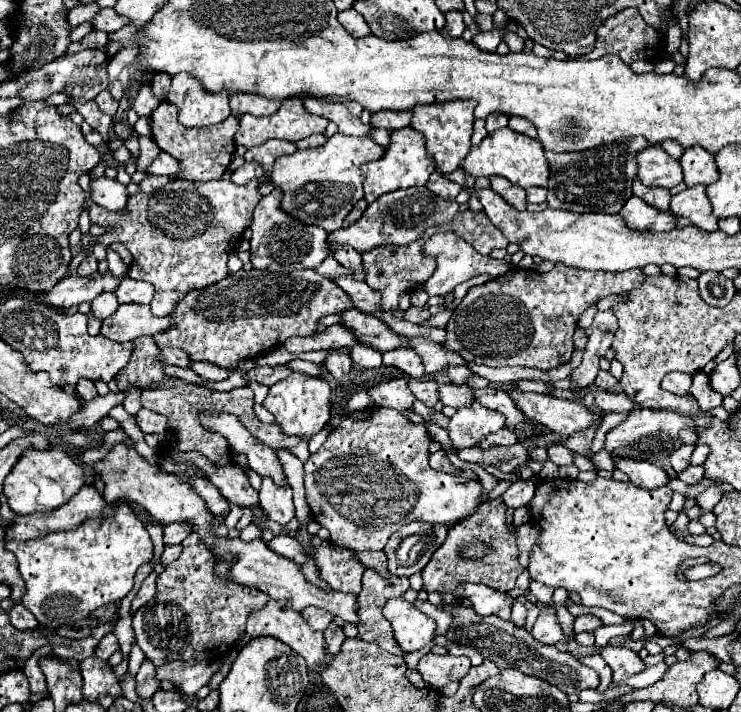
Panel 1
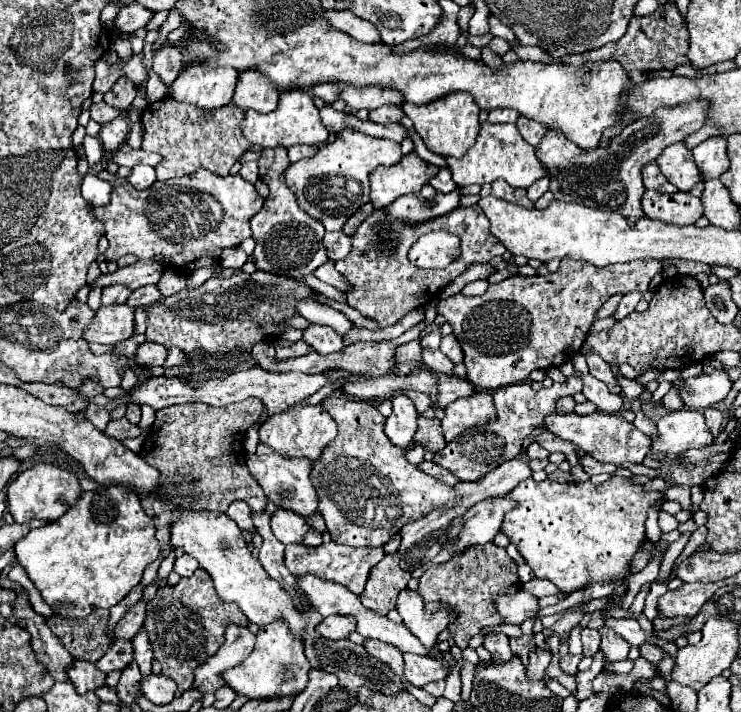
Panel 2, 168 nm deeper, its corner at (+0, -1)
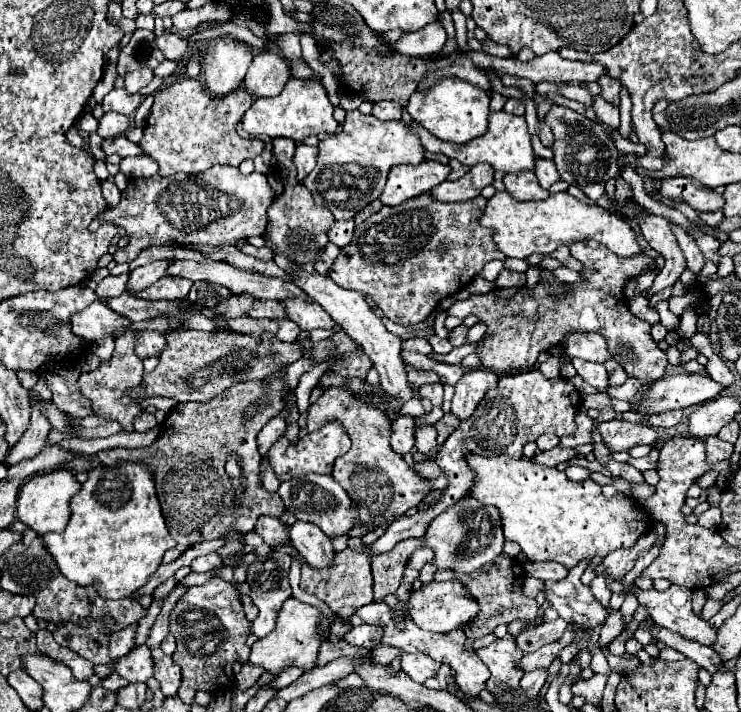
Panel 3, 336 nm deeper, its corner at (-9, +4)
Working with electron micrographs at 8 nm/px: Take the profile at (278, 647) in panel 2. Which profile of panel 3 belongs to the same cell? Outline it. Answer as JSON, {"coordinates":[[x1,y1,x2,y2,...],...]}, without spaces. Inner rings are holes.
{"coordinates":[[289,597,277,615,275,629,267,637,257,639,251,645,249,661,253,665,265,667,265,671,275,673,275,675,285,671,291,665,297,665,297,667,311,671,315,667,315,661,317,661,317,653,319,653,319,645,323,641,323,633,329,629,331,629,331,619,327,615,323,615,317,607,311,607,307,603,301,603,295,597]]}

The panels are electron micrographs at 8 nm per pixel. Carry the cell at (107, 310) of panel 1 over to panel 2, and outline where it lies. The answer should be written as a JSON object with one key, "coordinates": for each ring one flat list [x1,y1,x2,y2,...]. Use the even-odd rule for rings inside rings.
{"coordinates":[[108,286,102,292,102,304,110,306,110,304,124,304,130,296,130,290,126,286]]}

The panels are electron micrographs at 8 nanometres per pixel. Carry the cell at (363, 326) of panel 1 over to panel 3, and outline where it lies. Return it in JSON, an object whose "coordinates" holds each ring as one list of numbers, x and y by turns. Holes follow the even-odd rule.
{"coordinates":[[203,259,199,263,195,261,175,261,169,269,167,275,177,275,177,277,185,277,191,281,209,281,209,283,219,283,223,287,227,287,231,293,251,293,255,299,275,299,275,301,283,301,287,297,299,297,299,299,307,299,311,301,295,283,291,281,283,281,277,277,265,277,257,271,245,271,245,269,237,269,225,261,211,261,211,259]]}

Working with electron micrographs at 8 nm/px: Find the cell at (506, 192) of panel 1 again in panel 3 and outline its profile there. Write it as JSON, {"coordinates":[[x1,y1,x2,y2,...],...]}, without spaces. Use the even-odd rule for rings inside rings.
{"coordinates":[[523,171,523,173,511,173,503,177,507,193,511,193,519,201,543,201,551,193,543,189,535,177,533,171]]}

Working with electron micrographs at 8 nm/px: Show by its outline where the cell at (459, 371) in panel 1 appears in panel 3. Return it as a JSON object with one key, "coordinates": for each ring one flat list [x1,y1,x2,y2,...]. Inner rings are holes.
{"coordinates":[[431,335,431,337,427,337,427,341,431,343,431,347,433,347,433,353,439,353,439,355,445,355,445,353,449,353,449,351,453,349,453,345,451,345,447,339,439,339,437,335]]}

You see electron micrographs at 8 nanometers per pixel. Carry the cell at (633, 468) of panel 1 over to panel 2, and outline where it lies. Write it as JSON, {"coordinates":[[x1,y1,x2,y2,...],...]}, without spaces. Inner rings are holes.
{"coordinates":[[554,412,546,416,546,426,552,434,574,442,578,448,594,456,598,462,610,462,614,466,624,466,628,462,642,464,642,460,648,454,650,438,642,432,638,432,630,422,626,422,620,414,606,414,606,412,594,412,588,416,580,416,576,412]]}

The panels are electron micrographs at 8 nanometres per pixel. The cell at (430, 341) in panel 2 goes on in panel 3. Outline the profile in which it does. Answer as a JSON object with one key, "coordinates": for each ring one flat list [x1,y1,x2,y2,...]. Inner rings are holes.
{"coordinates":[[459,325,459,327,455,327,453,331,449,331,449,341,451,341,451,345,453,345,453,347,461,347,461,345,467,341,467,331,469,331,467,325]]}

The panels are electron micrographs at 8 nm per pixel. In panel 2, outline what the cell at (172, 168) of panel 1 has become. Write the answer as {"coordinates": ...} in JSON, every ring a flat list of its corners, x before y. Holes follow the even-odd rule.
{"coordinates":[[124,144,120,150,116,150,116,154,112,156,112,162,116,162,118,166,128,166,134,168,138,164,148,164,148,166,158,166,158,160,162,160,158,154,146,152,146,150,134,150,128,144]]}

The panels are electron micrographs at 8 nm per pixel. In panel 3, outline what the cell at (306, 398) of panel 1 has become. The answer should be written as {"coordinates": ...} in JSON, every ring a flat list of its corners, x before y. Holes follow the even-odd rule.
{"coordinates":[[335,421,327,423,325,427,321,427,319,431,315,433,309,433,307,437,299,439,297,445,291,445,289,441,285,441,283,437,269,449,269,463,277,475,277,479,283,483,283,481,289,481,289,479,299,479,299,477,305,477,307,473,325,473,325,475,331,475,331,469,333,469,333,463,337,457,341,457,343,453,347,453,351,447,351,441,343,429,343,425,339,427]]}

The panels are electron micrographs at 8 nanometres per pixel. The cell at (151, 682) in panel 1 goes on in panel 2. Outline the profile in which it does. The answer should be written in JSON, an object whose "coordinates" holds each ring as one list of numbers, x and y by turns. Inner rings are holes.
{"coordinates":[[138,632,134,638,132,638,132,646,134,646,134,658,140,666,140,674,146,678,152,674,152,646,148,644,148,636,146,632]]}

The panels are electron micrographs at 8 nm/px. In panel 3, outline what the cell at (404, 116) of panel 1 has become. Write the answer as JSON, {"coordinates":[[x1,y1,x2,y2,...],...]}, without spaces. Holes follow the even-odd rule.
{"coordinates":[[379,101,379,103,373,103,373,115,381,121,401,119,401,107,395,101]]}

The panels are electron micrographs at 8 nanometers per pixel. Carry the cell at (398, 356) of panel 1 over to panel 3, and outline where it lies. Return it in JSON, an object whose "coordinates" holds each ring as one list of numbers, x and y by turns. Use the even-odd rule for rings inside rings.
{"coordinates":[[411,337,403,343,403,349,405,351,417,351,417,353,423,353,423,355,431,355,431,345,427,339,421,339,421,337]]}

